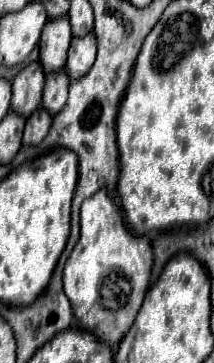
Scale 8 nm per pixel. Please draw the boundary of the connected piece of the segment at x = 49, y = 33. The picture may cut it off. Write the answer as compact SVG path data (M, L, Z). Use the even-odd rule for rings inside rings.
M66 17L48 19L40 37L40 63L46 73L60 71L60 67L66 65L70 39L72 39L72 29Z

